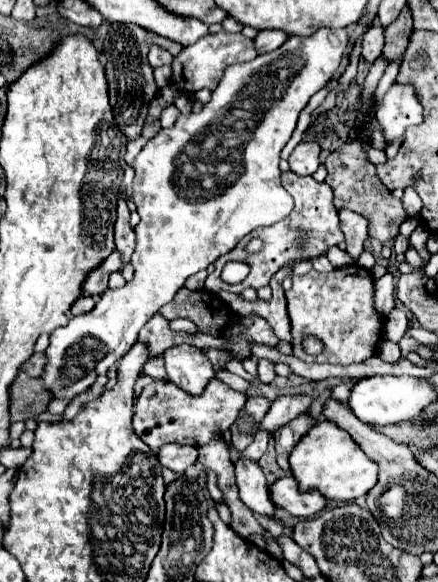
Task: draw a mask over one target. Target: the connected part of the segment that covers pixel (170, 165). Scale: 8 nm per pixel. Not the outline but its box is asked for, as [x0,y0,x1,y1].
[42,29,346,397]

